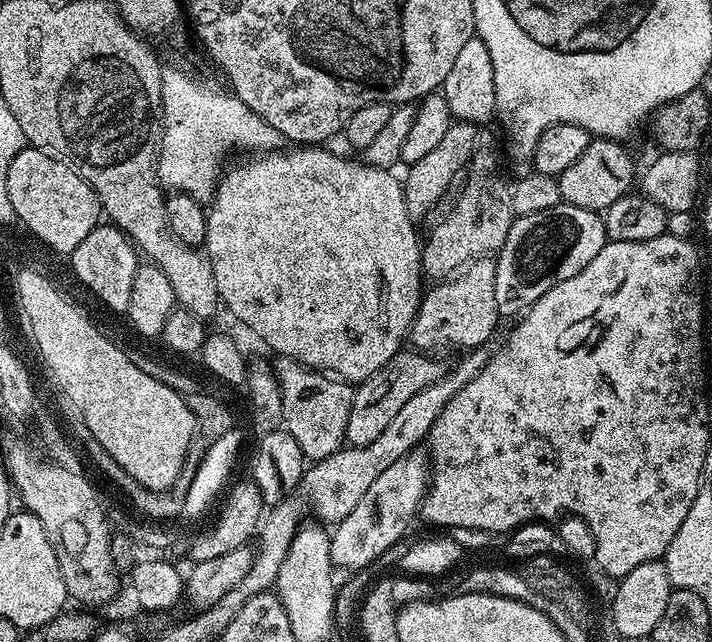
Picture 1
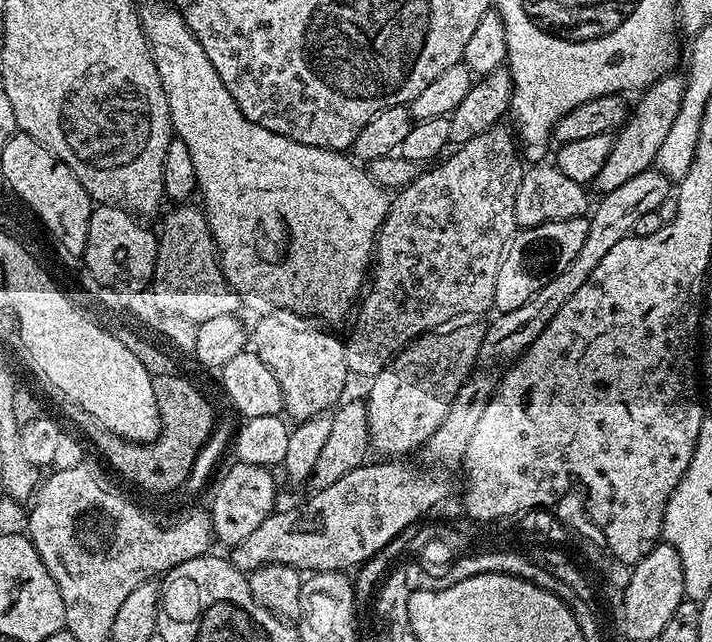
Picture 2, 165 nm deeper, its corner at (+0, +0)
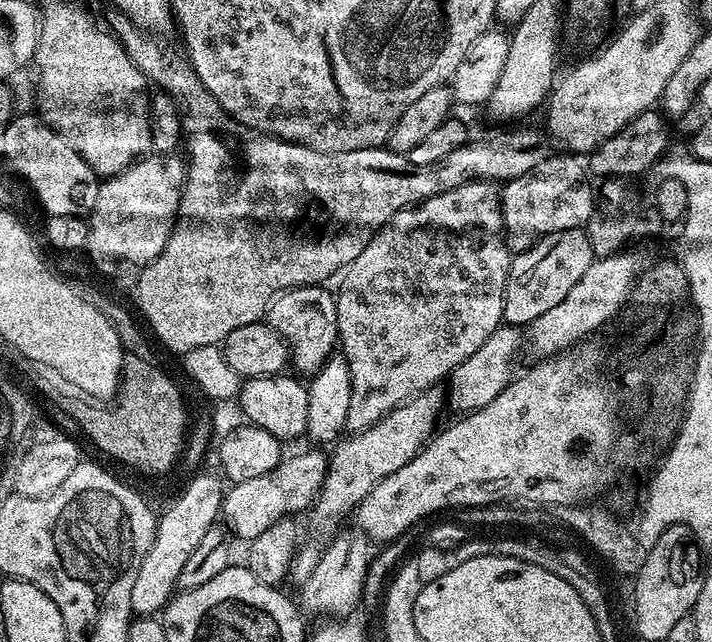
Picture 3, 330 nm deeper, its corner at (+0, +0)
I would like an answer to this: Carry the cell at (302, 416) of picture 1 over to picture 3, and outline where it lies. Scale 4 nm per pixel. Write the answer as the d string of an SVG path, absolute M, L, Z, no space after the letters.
M307 284L305 288L286 288L283 292L280 293L280 295L275 296L272 300L272 303L268 306L268 311L266 313L266 322L270 325L270 327L273 328L273 330L275 330L275 332L280 333L281 338L288 341L288 346L290 349L290 364L293 369L295 367L297 368L297 370L295 369L297 373L308 372L307 374L315 374L337 351L340 335L338 334L338 314L336 313L336 298L331 291L328 293L326 289L327 287L317 286L315 284Z

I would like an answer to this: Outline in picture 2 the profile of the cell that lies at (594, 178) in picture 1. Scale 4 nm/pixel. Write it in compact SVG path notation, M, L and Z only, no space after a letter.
M669 74L648 85L639 93L640 101L628 117L628 123L615 133L610 154L606 154L606 162L602 162L602 170L598 170L594 181L597 193L603 194L618 190L630 182L638 174L649 171L656 163L658 150L662 150L662 142L666 142L666 134L670 126L674 126L674 118L678 118L678 110L682 106L685 77Z

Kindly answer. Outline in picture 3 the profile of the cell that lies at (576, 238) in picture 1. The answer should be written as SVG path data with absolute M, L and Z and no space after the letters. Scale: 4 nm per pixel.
M584 228L562 230L544 236L532 248L513 255L510 274L506 282L504 299L504 324L508 326L527 326L534 323L546 310L551 310L566 298L573 286L586 274L593 262L590 238Z

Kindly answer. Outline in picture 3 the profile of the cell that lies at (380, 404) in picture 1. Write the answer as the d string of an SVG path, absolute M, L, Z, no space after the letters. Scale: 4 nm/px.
M300 452L297 456L288 454L269 473L233 483L224 494L223 523L235 539L237 536L241 542L247 542L258 538L258 534L262 534L266 526L272 526L274 522L295 517L295 512L307 513L322 490L328 474L328 462L329 457L325 453L324 456L320 452Z

